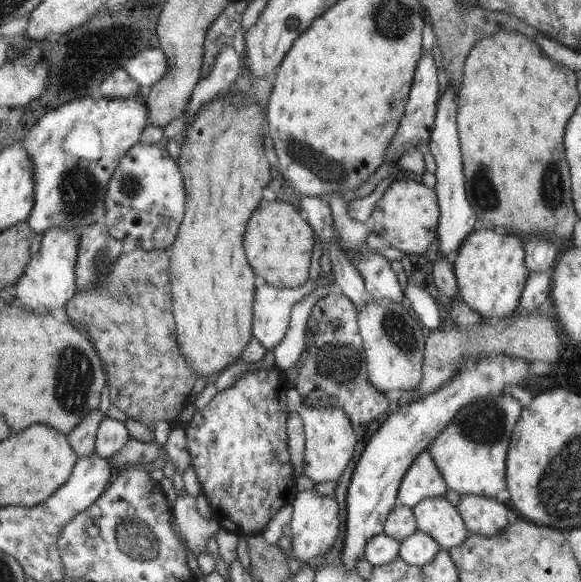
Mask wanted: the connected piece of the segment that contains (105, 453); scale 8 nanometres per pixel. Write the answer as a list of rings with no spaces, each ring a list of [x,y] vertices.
[[[106,417],[99,423],[94,452],[101,457],[110,458],[129,441],[130,435],[124,422]]]

